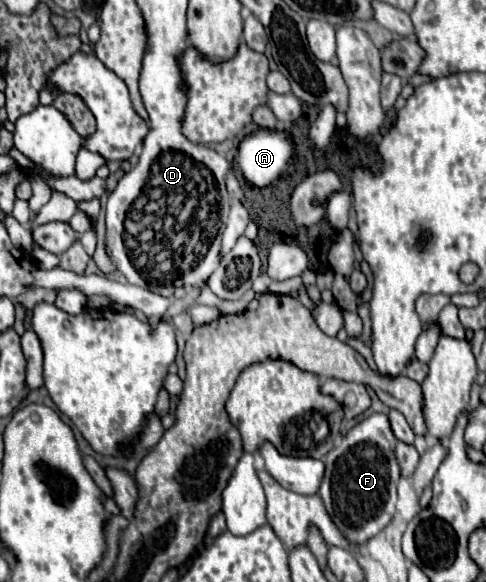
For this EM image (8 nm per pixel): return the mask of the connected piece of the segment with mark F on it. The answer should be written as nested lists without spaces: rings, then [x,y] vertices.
[[[368,416],[348,430],[342,442],[332,448],[324,460],[326,472],[318,494],[332,522],[354,546],[362,546],[376,536],[394,516],[396,486],[400,480],[400,466],[394,448],[396,438],[390,430],[388,416]]]

